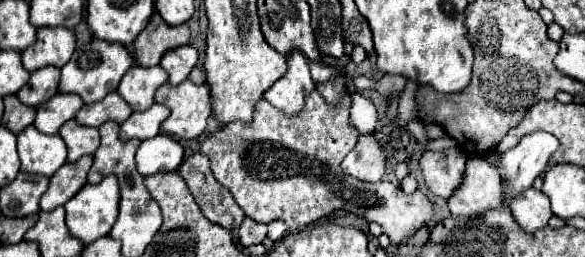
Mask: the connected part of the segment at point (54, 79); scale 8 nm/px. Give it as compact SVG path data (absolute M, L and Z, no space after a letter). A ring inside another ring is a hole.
M45 66L41 70L31 72L29 82L19 90L17 98L27 104L27 106L39 106L45 100L49 100L51 96L55 96L59 92L59 76L61 70L55 66Z

